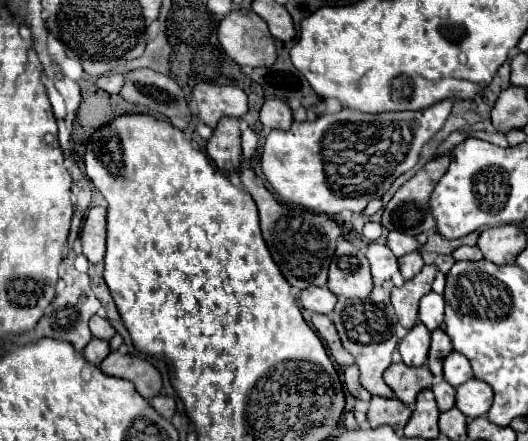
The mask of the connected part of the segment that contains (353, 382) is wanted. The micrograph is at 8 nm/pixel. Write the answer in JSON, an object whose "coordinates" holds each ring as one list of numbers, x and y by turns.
{"coordinates":[[349,365,343,369,343,383,347,387,347,391,361,399,361,401,369,401,371,399,371,393,369,391,363,391,363,387,359,387,359,369,355,365]]}

